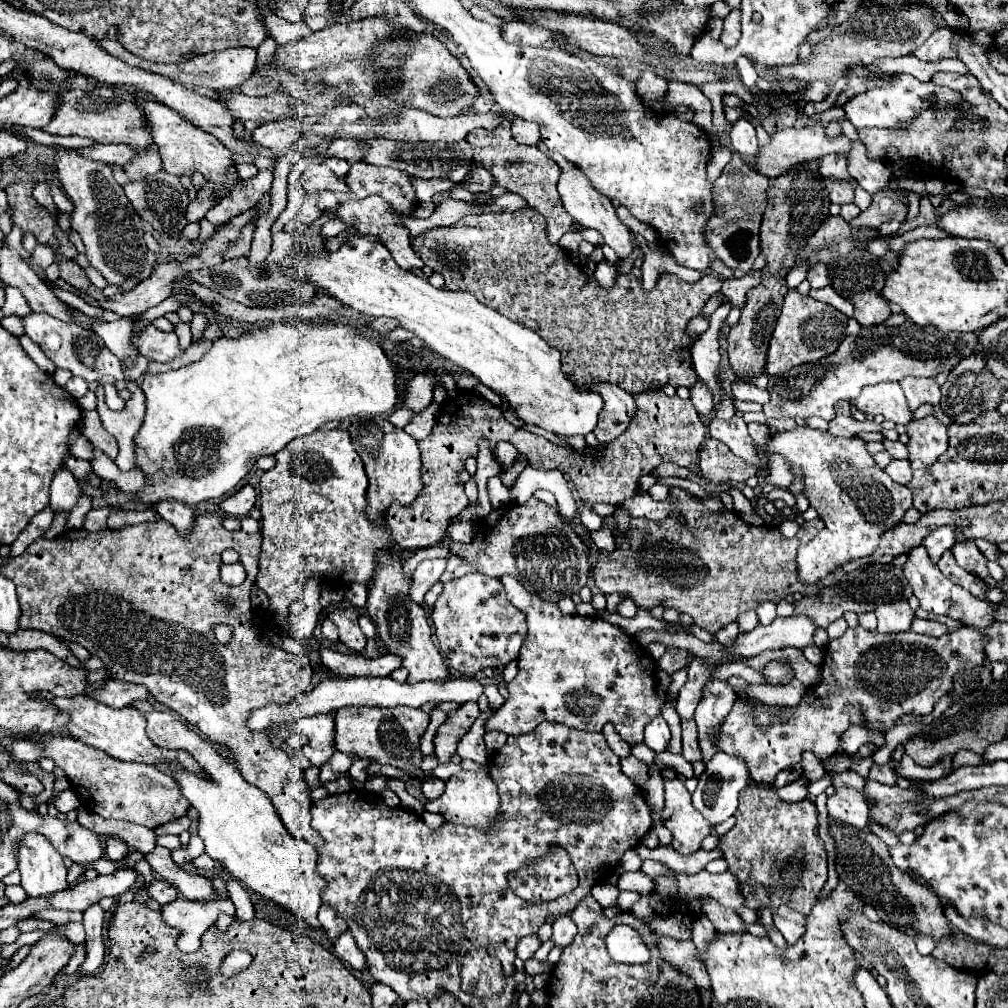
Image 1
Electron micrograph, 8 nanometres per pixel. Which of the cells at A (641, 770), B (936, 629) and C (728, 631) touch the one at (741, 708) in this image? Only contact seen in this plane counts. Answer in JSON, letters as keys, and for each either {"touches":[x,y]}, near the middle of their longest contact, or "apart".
{"A":"apart","B":{"touches":[927,635]},"C":"apart"}

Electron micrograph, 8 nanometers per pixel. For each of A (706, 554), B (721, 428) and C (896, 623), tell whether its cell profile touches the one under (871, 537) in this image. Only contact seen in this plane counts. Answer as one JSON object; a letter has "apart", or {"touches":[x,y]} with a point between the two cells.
{"A":{"touches":[805,545]},"B":{"touches":[757,453]},"C":"apart"}

